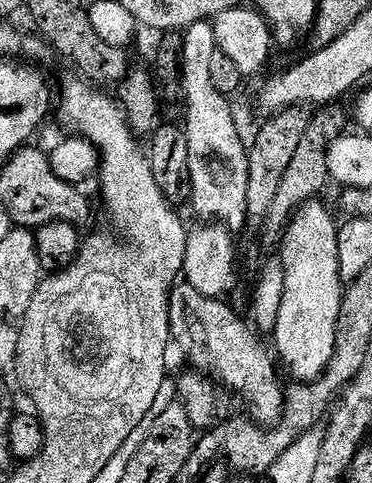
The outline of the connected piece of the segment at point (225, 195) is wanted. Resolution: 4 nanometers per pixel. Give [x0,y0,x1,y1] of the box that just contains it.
[178,20,250,234]

